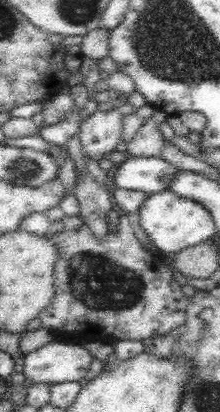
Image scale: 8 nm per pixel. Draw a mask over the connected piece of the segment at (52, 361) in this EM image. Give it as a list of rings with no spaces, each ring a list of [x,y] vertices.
[[[53,339],[24,355],[19,370],[32,382],[58,384],[84,382],[93,357],[80,344]]]

